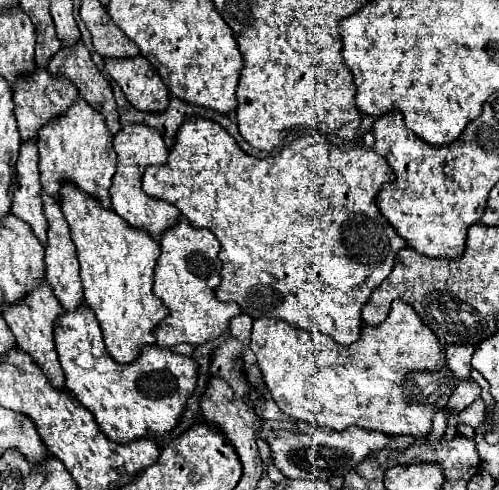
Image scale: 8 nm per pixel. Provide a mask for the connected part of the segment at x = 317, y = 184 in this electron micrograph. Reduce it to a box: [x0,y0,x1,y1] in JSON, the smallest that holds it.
[142,117,406,345]

